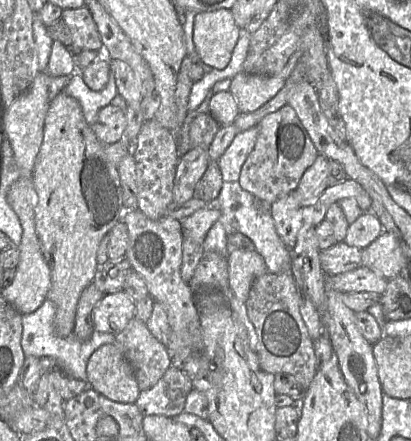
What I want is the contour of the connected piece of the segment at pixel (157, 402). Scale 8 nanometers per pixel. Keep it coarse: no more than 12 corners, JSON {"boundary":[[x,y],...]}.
{"boundary":[[171,365],[136,405],[143,416],[184,412],[192,382]]}

